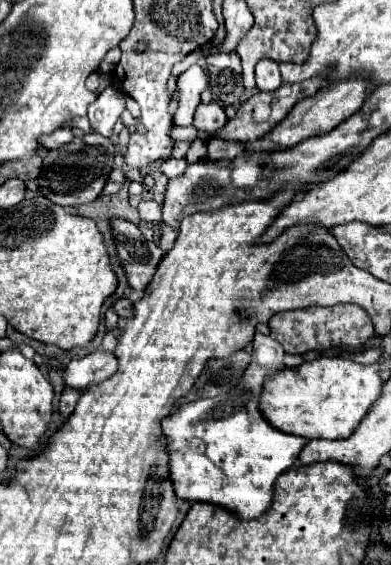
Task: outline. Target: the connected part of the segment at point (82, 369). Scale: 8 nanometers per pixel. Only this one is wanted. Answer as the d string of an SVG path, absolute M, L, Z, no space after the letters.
M95 350L81 360L71 360L65 370L65 384L77 390L85 390L91 384L97 384L117 370L117 356L107 350Z

